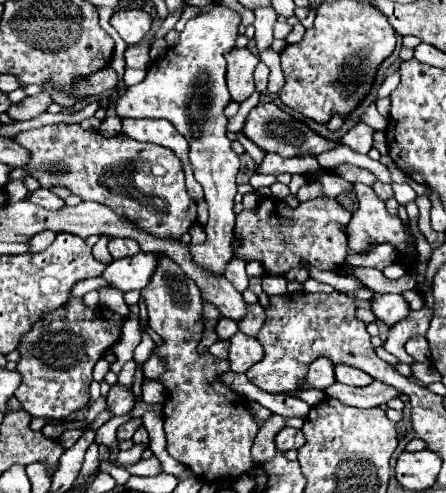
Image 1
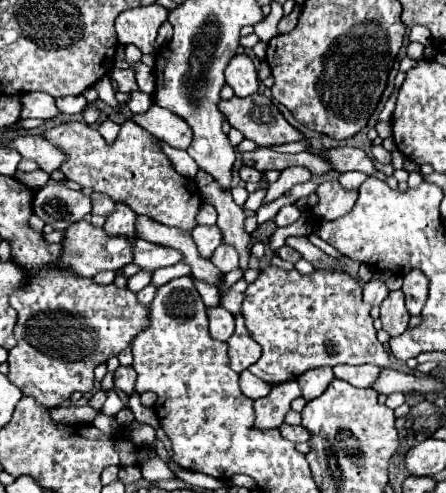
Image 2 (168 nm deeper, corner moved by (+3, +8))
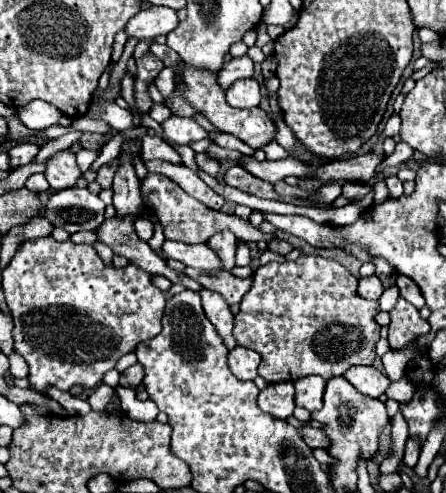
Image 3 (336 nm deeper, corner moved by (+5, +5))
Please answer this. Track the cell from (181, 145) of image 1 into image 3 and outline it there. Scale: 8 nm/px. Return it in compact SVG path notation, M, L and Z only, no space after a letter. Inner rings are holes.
M170 117L162 123L162 127L164 127L164 135L172 143L180 143L180 145L190 145L194 141L208 137L208 133L194 119L186 119L186 117Z

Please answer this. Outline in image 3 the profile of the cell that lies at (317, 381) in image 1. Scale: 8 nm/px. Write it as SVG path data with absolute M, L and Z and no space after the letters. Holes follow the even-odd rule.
M308 377L308 379L298 379L294 383L296 389L296 405L308 411L318 411L322 407L322 395L324 395L324 387L326 381L316 377Z

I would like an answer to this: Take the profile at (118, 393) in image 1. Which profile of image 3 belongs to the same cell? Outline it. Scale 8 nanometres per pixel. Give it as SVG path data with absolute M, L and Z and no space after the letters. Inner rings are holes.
M140 363L128 367L122 375L120 375L120 385L122 387L132 387L136 389L140 383L142 383L142 377L144 377L144 367Z

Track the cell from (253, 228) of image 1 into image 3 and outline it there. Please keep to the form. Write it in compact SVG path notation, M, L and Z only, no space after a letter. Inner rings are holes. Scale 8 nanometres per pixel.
M344 183L342 195L348 199L362 199L370 193L370 187L366 183Z

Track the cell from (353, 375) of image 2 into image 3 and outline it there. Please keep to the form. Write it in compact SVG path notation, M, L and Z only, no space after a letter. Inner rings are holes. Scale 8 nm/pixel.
M350 367L348 369L348 373L344 373L344 377L360 391L360 393L364 393L364 395L370 395L370 397L380 397L384 391L386 391L386 387L390 385L390 379L384 375L384 373L380 373L378 369L374 369L374 367Z

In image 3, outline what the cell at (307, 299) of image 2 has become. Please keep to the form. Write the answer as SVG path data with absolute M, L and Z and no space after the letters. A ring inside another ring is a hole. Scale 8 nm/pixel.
M300 255L298 261L284 261L284 263L268 263L264 267L258 267L256 275L254 275L254 283L252 283L252 289L244 295L244 299L240 301L240 313L236 315L234 319L234 337L238 341L240 347L248 347L248 349L254 349L262 355L262 363L260 363L260 369L258 369L258 375L264 377L268 383L276 383L276 381L296 381L300 377L306 377L306 375L320 375L324 379L330 379L330 377L336 377L336 375L344 375L352 365L372 365L372 361L376 359L376 343L380 339L380 325L376 323L376 315L380 311L380 305L378 301L368 301L368 299L362 299L356 291L356 285L358 285L358 279L340 263L336 261L330 261L330 259L324 259L320 255Z

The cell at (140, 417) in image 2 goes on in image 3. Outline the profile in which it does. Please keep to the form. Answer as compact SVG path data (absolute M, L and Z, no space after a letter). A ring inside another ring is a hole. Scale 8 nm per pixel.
M100 385L100 387L96 387L96 391L88 397L88 403L90 403L92 411L104 411L104 407L111 402L111 399L112 387Z

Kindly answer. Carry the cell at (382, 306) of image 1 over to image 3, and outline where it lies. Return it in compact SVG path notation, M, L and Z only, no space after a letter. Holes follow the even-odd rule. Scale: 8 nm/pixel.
M372 275L372 277L360 277L360 281L358 281L358 293L360 293L360 297L376 301L376 299L380 299L382 291L384 291L384 287L382 287L382 283L380 283L380 279L376 275Z

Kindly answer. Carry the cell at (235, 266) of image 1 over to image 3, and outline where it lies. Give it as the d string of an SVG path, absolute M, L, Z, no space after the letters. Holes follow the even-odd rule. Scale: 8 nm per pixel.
M220 231L208 239L208 247L212 247L220 259L224 259L224 269L230 271L234 267L234 253L236 253L236 235L232 231Z

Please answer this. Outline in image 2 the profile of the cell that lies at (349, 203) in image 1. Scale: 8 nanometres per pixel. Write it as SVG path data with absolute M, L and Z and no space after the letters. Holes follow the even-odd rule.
M349 171L341 173L339 183L347 189L354 190L359 188L369 175L358 171Z

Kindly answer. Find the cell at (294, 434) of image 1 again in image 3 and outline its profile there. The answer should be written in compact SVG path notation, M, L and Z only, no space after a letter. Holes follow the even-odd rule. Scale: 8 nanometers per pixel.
M304 427L300 431L304 435L304 441L310 445L310 447L320 447L320 449L330 449L330 439L328 435L322 431L322 429L314 429L314 427Z

